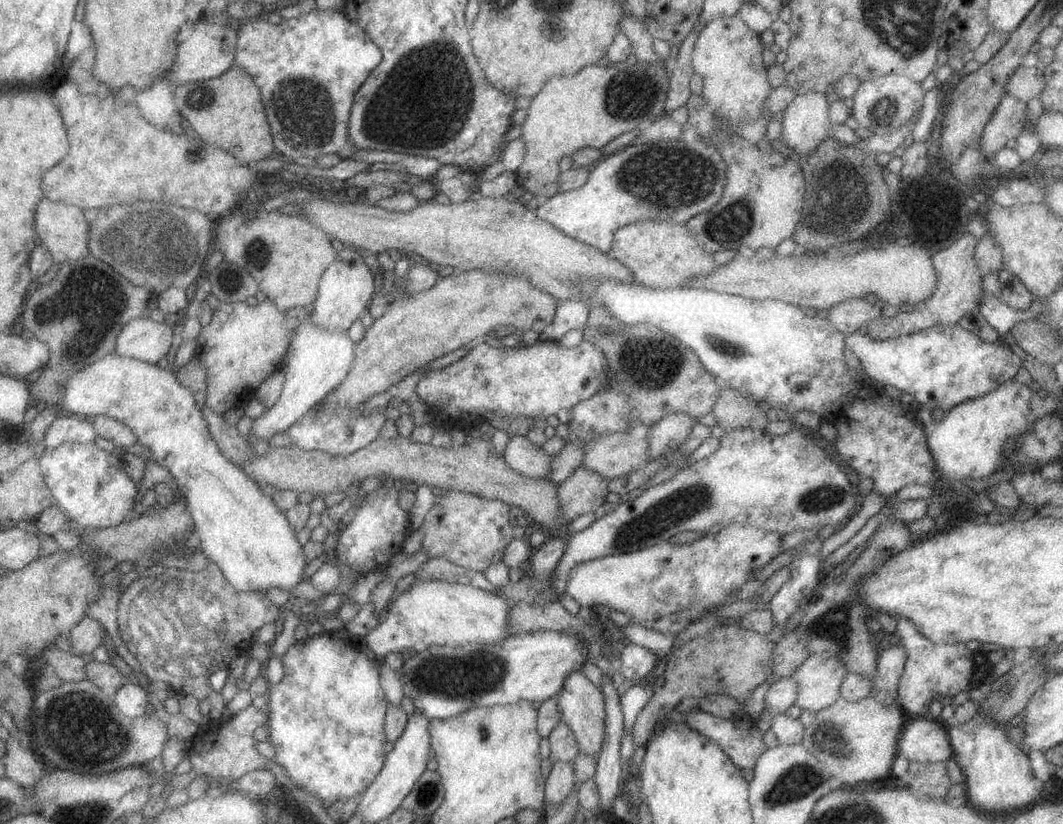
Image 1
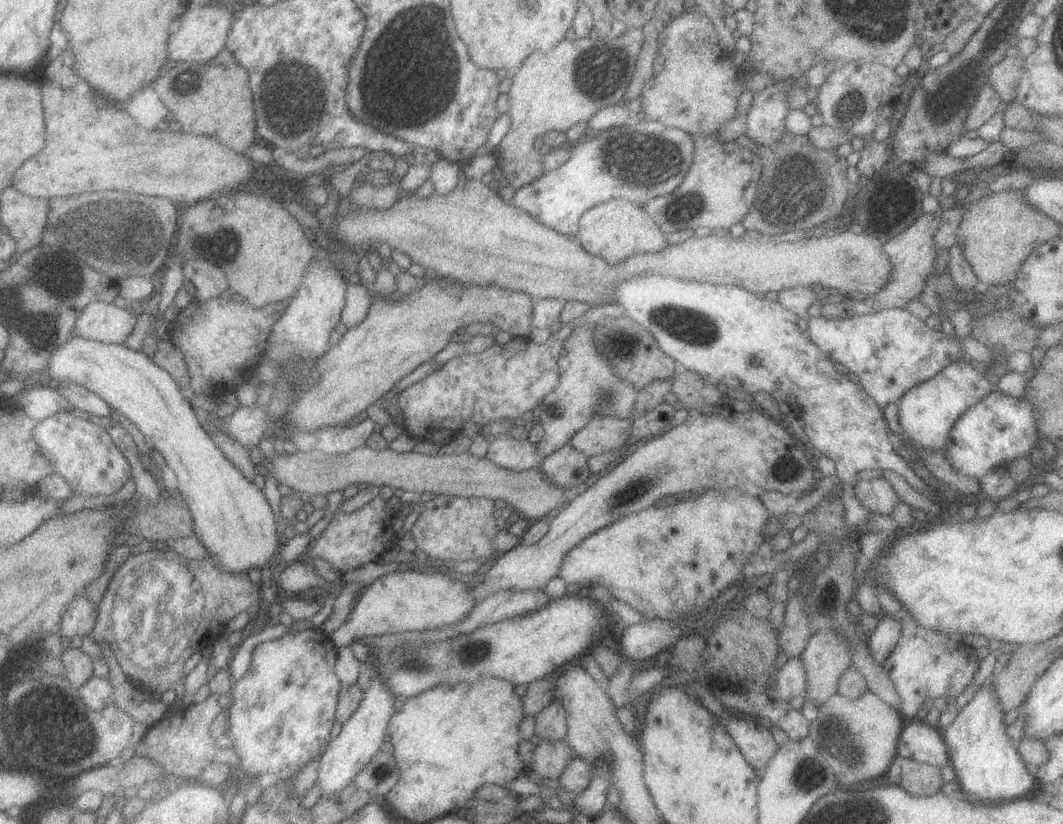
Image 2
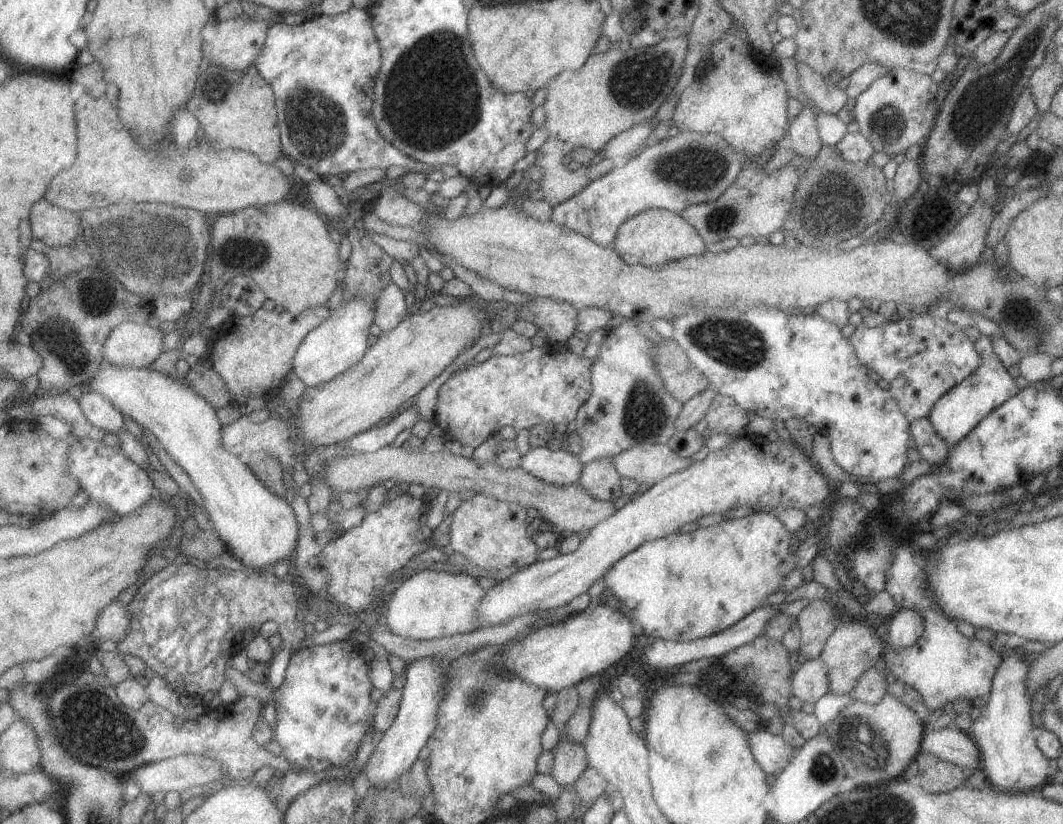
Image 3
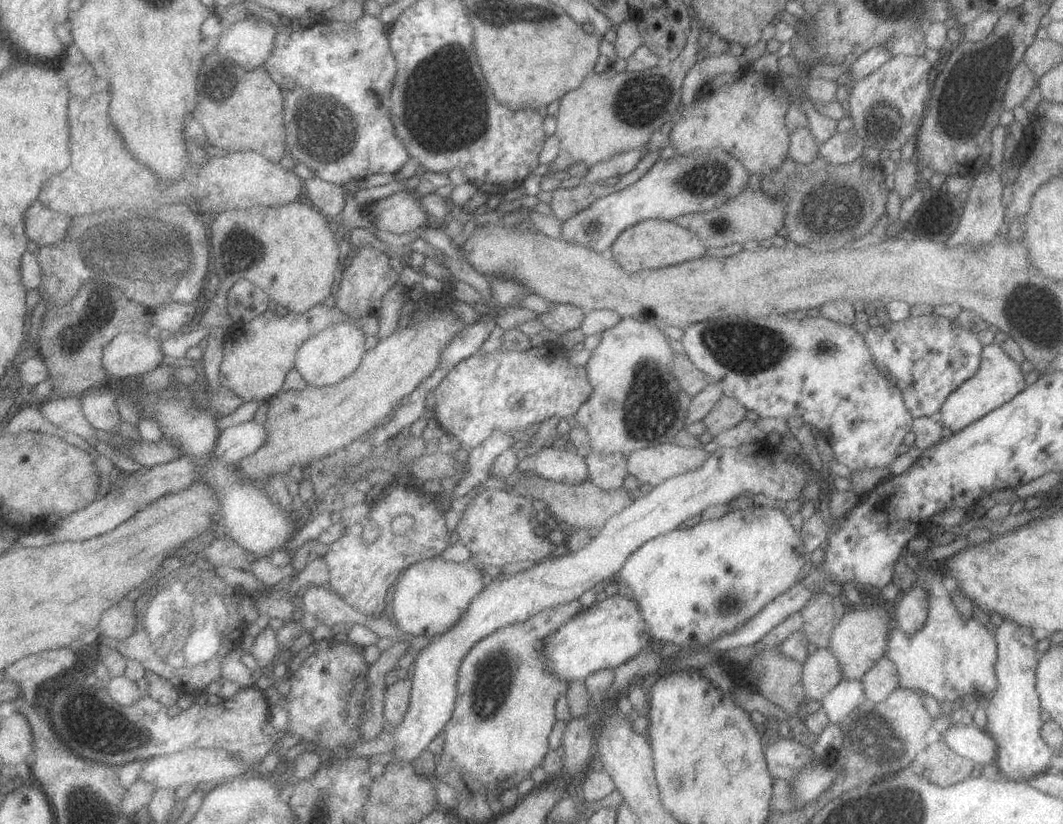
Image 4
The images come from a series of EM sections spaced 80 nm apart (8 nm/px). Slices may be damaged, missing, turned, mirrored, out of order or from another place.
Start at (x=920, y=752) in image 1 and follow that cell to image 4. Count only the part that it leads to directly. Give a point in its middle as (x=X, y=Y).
(x=971, y=742)

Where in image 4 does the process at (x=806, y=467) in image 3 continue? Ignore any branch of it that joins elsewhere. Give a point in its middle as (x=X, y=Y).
(x=758, y=469)

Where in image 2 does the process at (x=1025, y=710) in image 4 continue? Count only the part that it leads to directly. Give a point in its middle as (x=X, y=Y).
(x=989, y=769)

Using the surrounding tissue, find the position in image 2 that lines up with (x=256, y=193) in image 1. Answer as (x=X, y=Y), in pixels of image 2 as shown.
(x=232, y=182)

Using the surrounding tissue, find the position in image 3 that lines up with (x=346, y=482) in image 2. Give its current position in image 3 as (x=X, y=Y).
(x=375, y=481)

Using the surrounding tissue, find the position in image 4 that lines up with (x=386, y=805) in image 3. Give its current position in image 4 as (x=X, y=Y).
(x=395, y=801)

